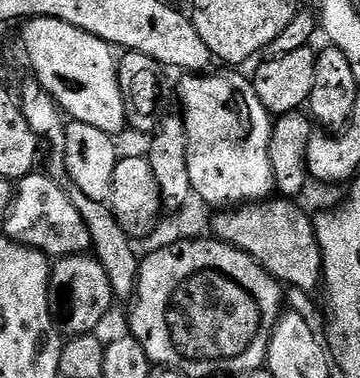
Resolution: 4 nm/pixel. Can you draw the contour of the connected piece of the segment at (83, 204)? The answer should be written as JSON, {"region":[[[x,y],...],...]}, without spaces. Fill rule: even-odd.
{"region":[[[29,79],[29,82],[22,87],[21,93],[19,92],[19,104],[31,131],[35,131],[35,135],[42,142],[49,141],[50,147],[53,148],[53,154],[49,157],[47,172],[67,191],[71,203],[75,203],[75,211],[79,211],[79,215],[83,215],[83,223],[87,223],[87,231],[91,231],[92,256],[96,257],[97,262],[103,267],[103,271],[107,271],[107,283],[111,283],[114,298],[118,302],[125,300],[128,302],[137,292],[137,276],[141,270],[141,261],[139,256],[137,257],[136,251],[133,250],[135,248],[134,242],[123,231],[123,227],[119,227],[119,223],[108,204],[83,195],[83,191],[79,191],[79,187],[75,187],[75,183],[70,179],[69,172],[65,169],[66,122],[61,121],[61,117],[63,118],[62,110],[51,94],[41,88],[36,79]]]}

